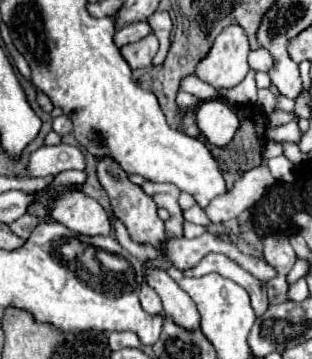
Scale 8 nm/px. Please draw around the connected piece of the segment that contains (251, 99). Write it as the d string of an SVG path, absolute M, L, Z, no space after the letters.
M251 70L251 72L247 74L247 78L245 78L237 88L231 88L231 90L219 90L219 92L225 94L225 98L231 100L231 102L255 104L255 102L257 102L257 86L255 86L253 76L255 76L255 72Z

